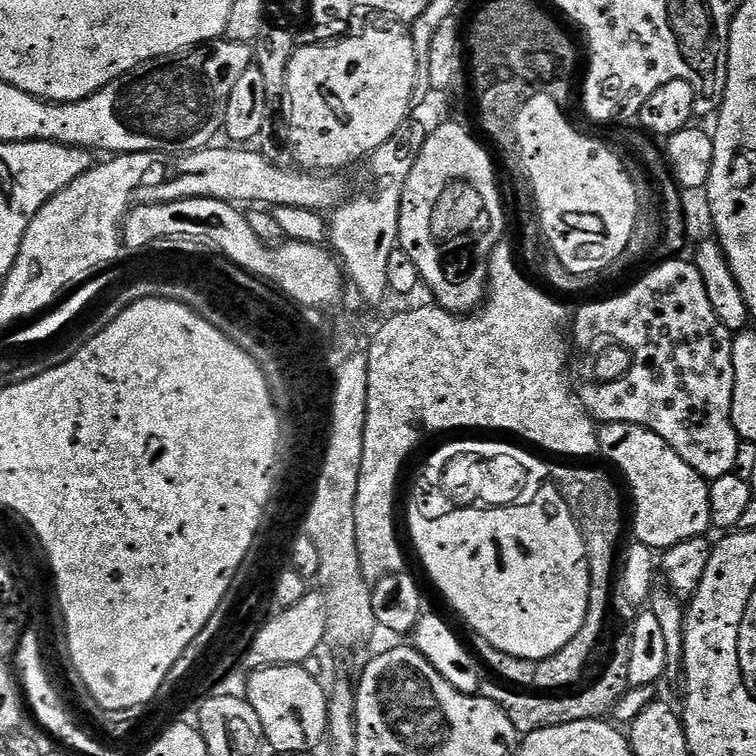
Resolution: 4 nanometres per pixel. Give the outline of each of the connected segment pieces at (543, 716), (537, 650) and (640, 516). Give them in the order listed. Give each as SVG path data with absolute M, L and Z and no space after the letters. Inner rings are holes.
M624 630L612 648L612 657L609 658L604 673L589 688L581 687L579 690L572 690L567 694L557 694L554 699L546 700L545 695L538 690L519 692L518 689L507 688L506 685L499 684L496 680L485 679L480 685L479 695L485 696L490 702L494 702L500 707L506 714L506 718L510 718L510 722L514 722L516 731L520 734L527 734L534 730L546 730L550 726L569 724L570 722L599 720L612 714L616 704L627 695L630 689L628 679L631 644L632 633Z
M545 478L540 481L539 486L530 486L519 496L514 496L510 502L510 510L498 510L498 512L494 510L438 510L433 520L428 519L428 524L432 524L432 528L440 528L440 536L444 536L444 544L428 544L428 548L468 548L468 552L460 552L460 556L456 556L456 552L424 552L424 557L419 560L419 563L422 568L428 571L429 578L436 583L437 590L448 599L449 606L490 647L497 648L504 656L513 656L516 660L535 662L558 654L558 650L562 650L562 646L566 646L566 642L570 642L570 638L574 638L574 634L578 634L588 609L588 555L584 549L582 534L562 498L562 494L551 479ZM504 544L524 544L524 548L540 548L540 556L488 556L488 548L504 548Z
M605 424L598 432L598 452L605 456L618 471L624 475L628 488L632 491L632 504L636 507L636 517L631 517L630 528L636 531L635 539L653 550L673 548L678 542L695 536L705 535L712 528L710 502L708 494L709 481L697 474L693 468L686 466L678 454L658 434L633 424Z

